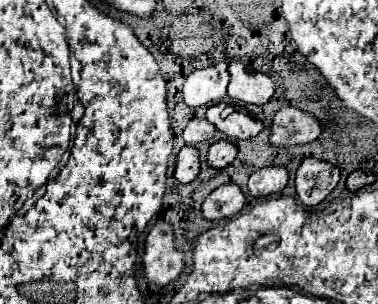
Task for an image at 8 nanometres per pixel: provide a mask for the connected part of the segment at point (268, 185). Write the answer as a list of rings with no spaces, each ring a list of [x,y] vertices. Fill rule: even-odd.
[[[263,167],[249,177],[249,193],[253,197],[269,197],[285,189],[287,185],[287,169],[285,167]]]

